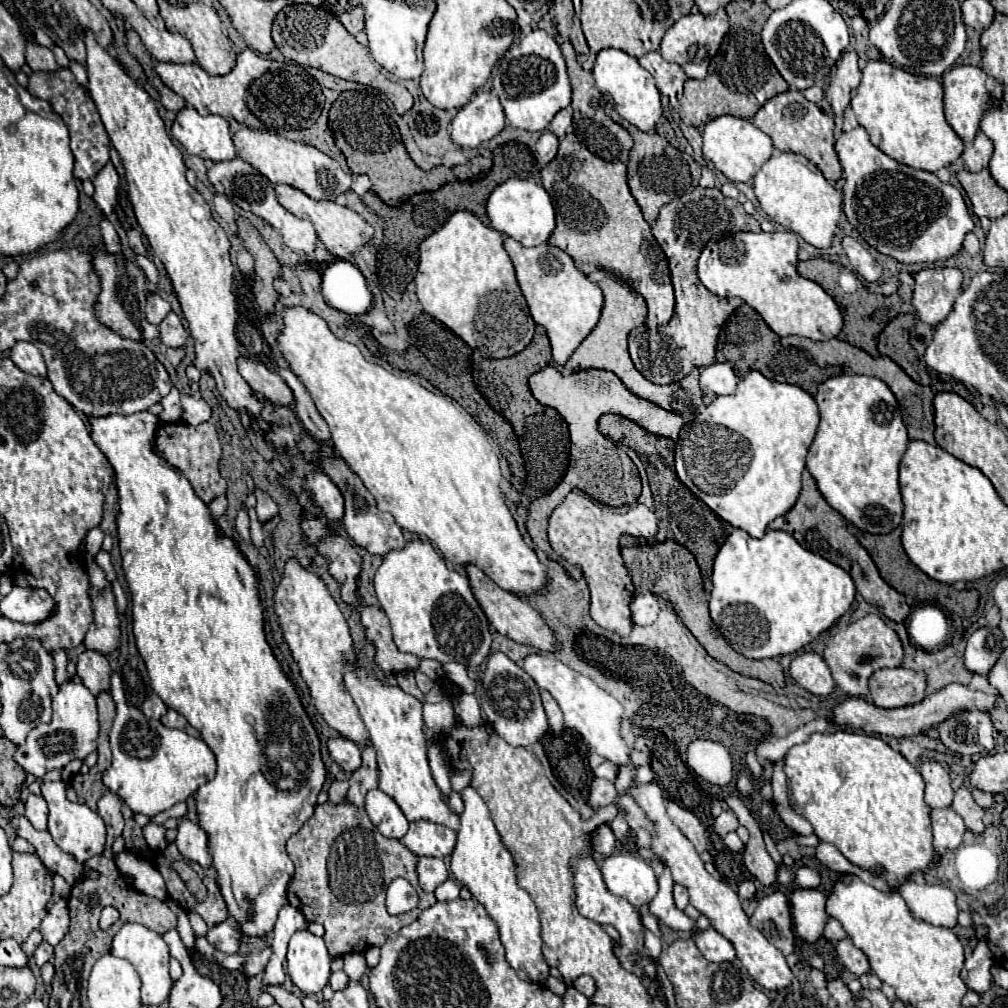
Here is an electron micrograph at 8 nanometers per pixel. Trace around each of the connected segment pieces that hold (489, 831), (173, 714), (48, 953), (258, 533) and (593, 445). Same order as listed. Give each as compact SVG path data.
M466 786L460 794L464 800L464 810L460 814L458 842L450 858L454 878L472 892L472 896L486 908L488 916L498 924L500 940L506 950L506 960L518 972L518 976L528 982L544 982L548 978L550 968L542 956L540 920L536 904L530 900L530 894L518 886L516 860L508 852L506 844L502 844L502 838L494 828L484 800L470 786Z
M168 710L164 716L162 716L162 724L164 726L168 726L168 728L178 728L178 730L184 730L184 732L188 732L190 736L200 736L200 732L196 730L196 728L192 728L188 722L186 722L186 718L182 716L182 714L178 714L176 710Z
M42 942L42 944L36 948L36 952L34 952L34 962L36 962L38 966L42 966L44 962L52 960L52 956L54 956L54 948L52 948L48 942Z
M254 507L247 510L250 517L250 534L252 542L256 547L261 547L264 545L264 535L262 531L262 525L260 524L256 510Z
M546 366L540 372L536 372L534 376L530 376L530 390L532 390L532 396L540 404L558 410L558 414L566 420L568 430L570 430L570 464L568 464L568 472L564 474L560 484L552 492L536 498L530 504L526 528L528 528L528 534L532 536L532 542L538 548L542 548L552 560L560 562L572 578L580 580L582 568L568 564L550 548L550 542L546 536L546 526L548 526L548 520L550 520L554 508L558 508L558 504L562 504L566 494L572 492L574 488L578 488L582 492L586 490L586 494L590 498L594 498L606 506L634 504L642 489L636 466L632 464L632 460L623 450L618 446L616 450L614 442L608 442L608 438L600 434L598 418L608 412L618 412L620 416L630 418L632 422L636 422L646 431L672 438L672 440L678 438L680 428L685 425L686 420L674 412L668 412L668 410L648 402L648 400L638 398L622 384L622 380L616 374L612 374L608 370L582 370L582 372L574 372L570 376L564 376L554 366Z

